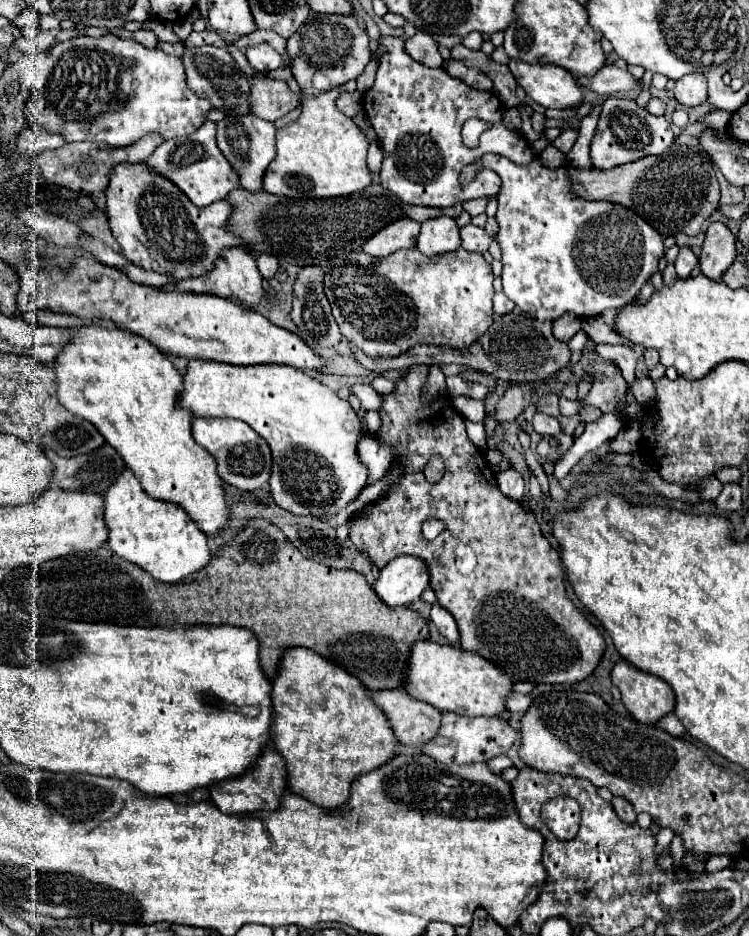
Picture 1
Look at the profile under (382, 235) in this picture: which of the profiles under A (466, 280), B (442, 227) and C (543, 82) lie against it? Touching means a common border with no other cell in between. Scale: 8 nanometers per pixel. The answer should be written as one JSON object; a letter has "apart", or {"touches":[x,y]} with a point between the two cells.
{"A":{"touches":[386,255]},"B":{"touches":[418,234]},"C":"apart"}

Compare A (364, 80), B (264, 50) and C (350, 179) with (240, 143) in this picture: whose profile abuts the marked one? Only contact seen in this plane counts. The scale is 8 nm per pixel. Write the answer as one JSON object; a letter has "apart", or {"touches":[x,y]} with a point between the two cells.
{"A":"apart","B":"apart","C":{"touches":[271,160]}}

